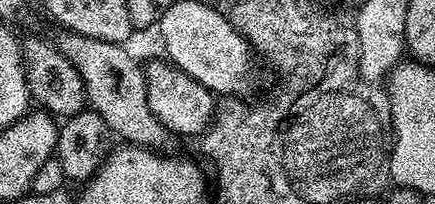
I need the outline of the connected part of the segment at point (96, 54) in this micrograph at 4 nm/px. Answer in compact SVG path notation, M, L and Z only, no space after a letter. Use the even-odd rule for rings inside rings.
M70 32L62 36L63 54L71 61L73 68L77 68L90 109L98 112L101 120L105 120L108 131L132 146L162 151L162 146L167 141L172 141L173 135L156 120L153 112L149 112L145 70L142 65L139 67L138 60L126 50L128 47L117 42L86 38Z

